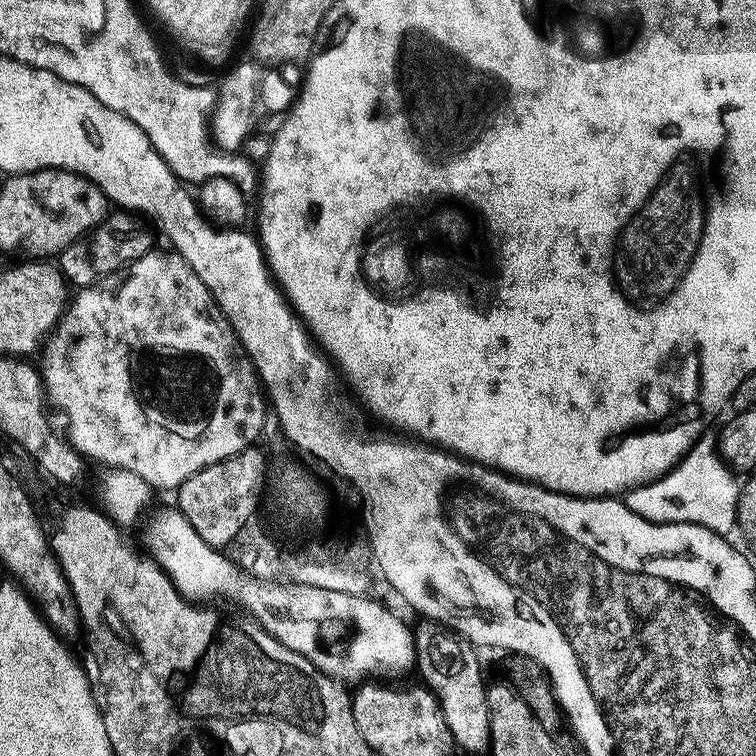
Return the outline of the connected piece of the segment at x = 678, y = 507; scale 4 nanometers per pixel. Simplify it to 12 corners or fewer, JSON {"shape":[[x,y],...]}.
{"shape":[[701,435],[626,507],[651,524],[737,527],[741,485]]}

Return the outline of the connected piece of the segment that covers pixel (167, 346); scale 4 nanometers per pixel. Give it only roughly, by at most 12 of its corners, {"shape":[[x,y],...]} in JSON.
{"shape":[[153,250],[71,297],[42,388],[152,490],[253,447],[266,396]]}

